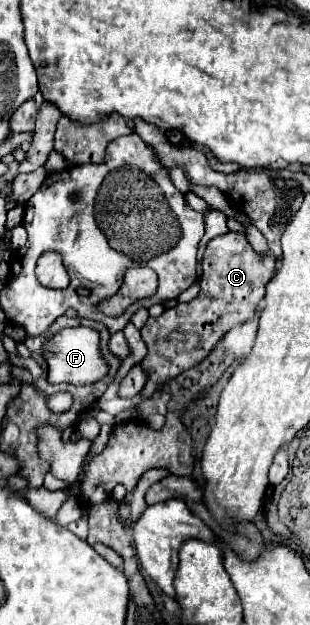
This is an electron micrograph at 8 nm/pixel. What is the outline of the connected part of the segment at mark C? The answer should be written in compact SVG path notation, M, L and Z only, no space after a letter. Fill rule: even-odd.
M227 233L213 239L207 245L201 267L199 295L189 303L165 309L161 317L149 317L141 329L143 341L149 349L145 359L139 363L147 375L147 383L139 393L141 399L149 399L155 391L163 389L167 381L199 365L229 329L251 321L265 295L265 285L275 275L275 259L271 255L257 255L241 233Z

